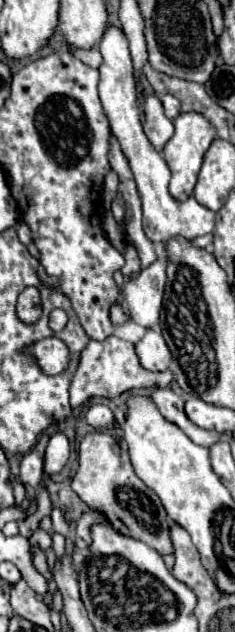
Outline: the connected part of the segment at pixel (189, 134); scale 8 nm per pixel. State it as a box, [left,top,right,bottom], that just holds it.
[162,112,216,200]

